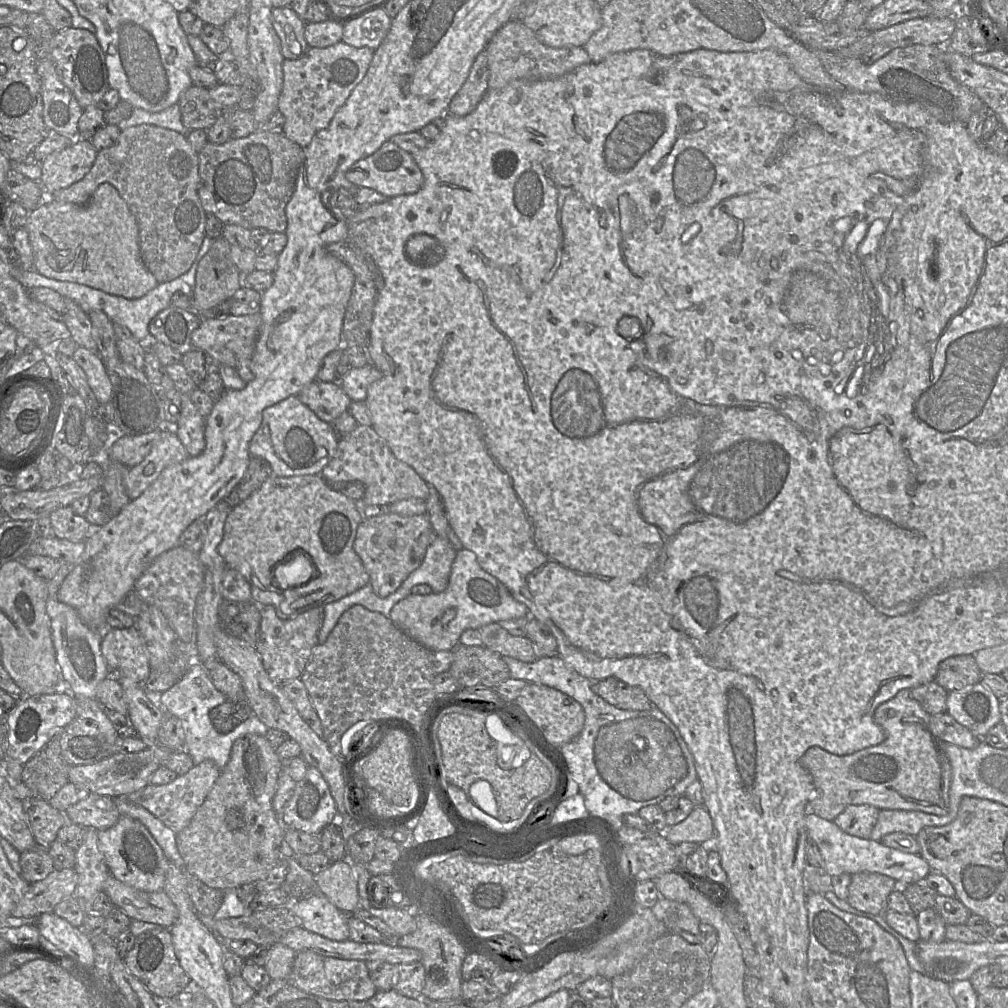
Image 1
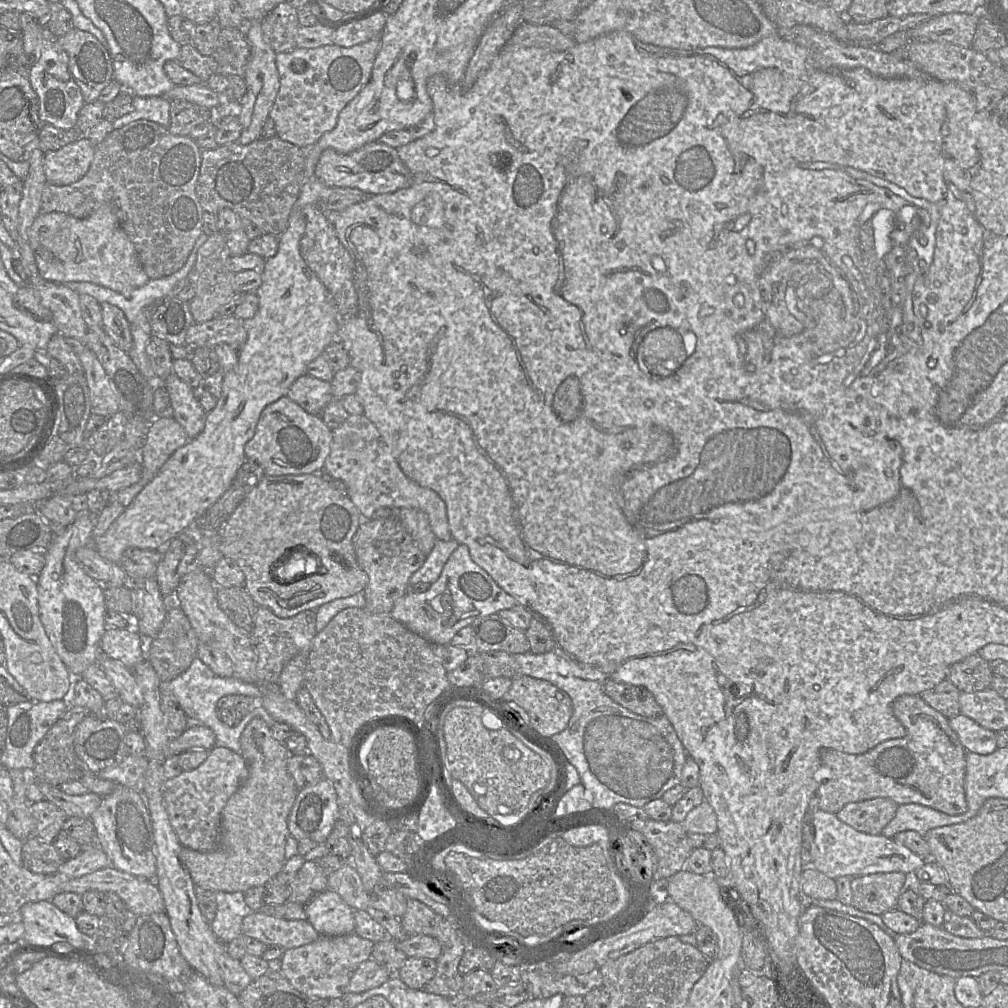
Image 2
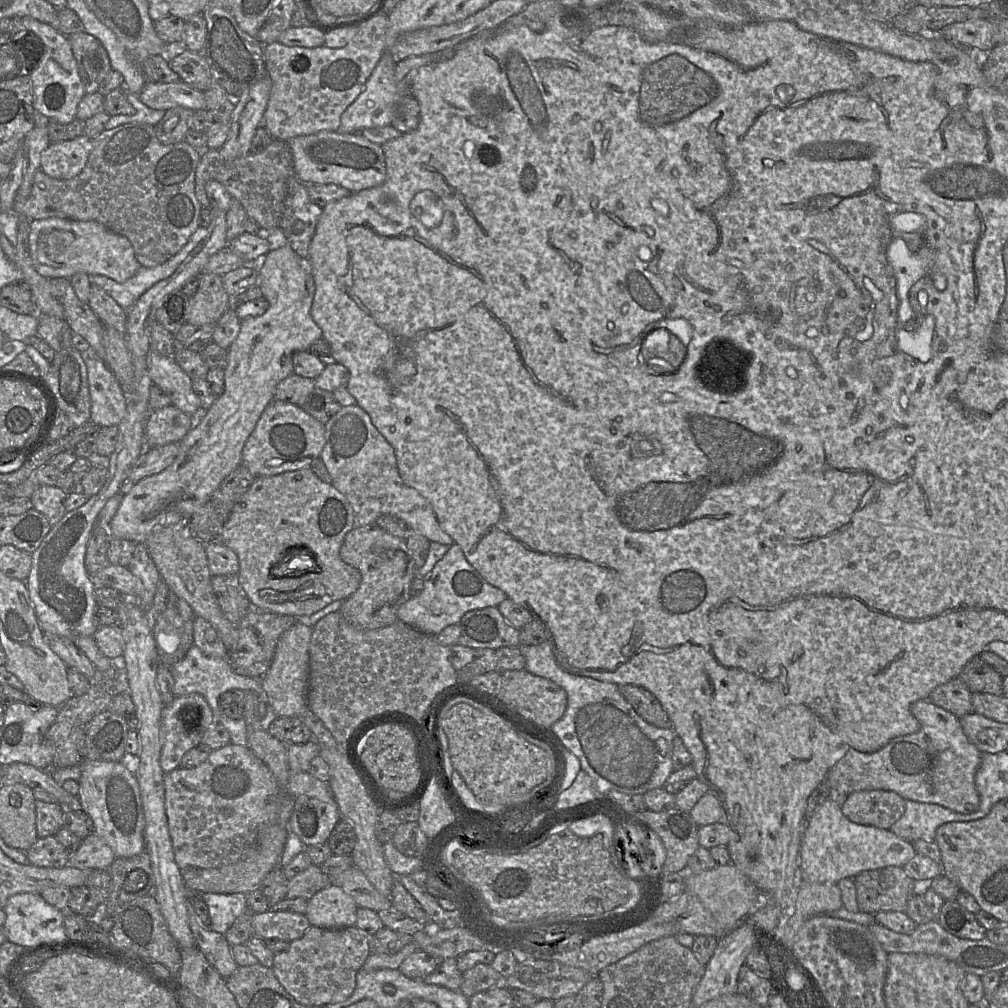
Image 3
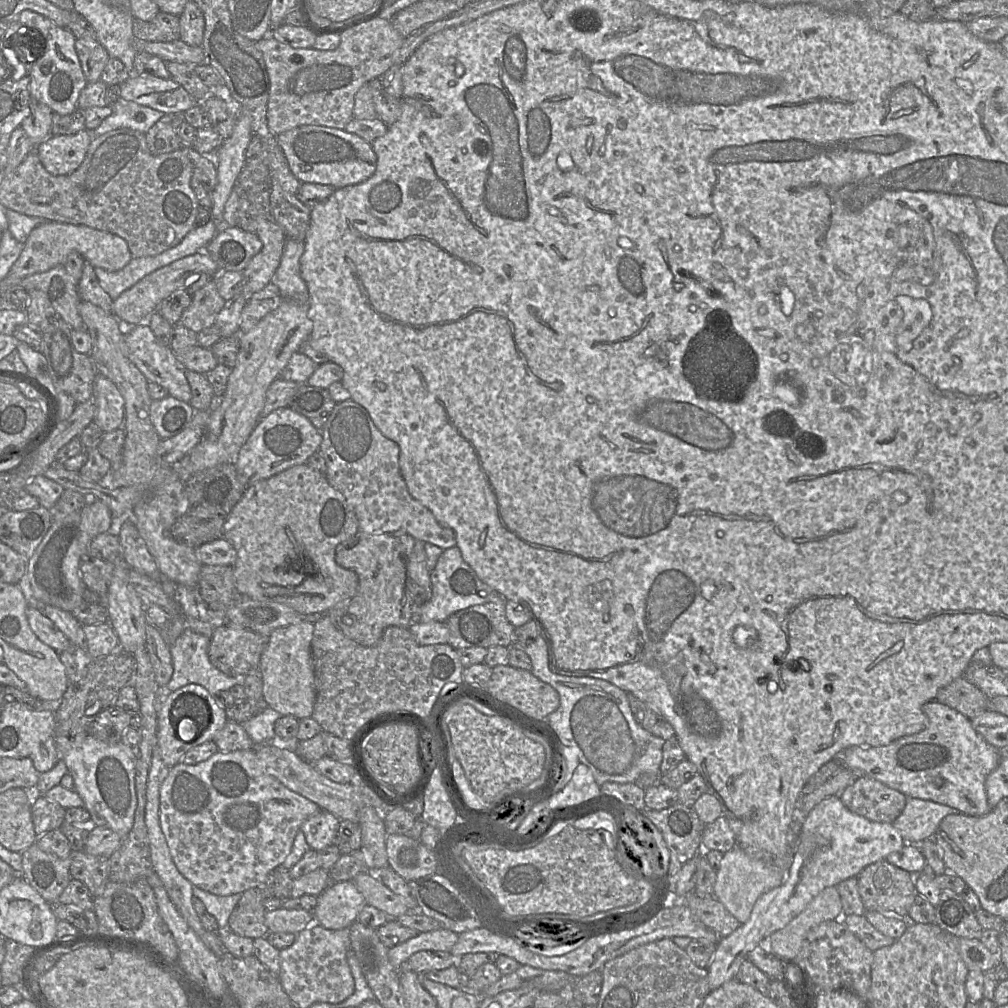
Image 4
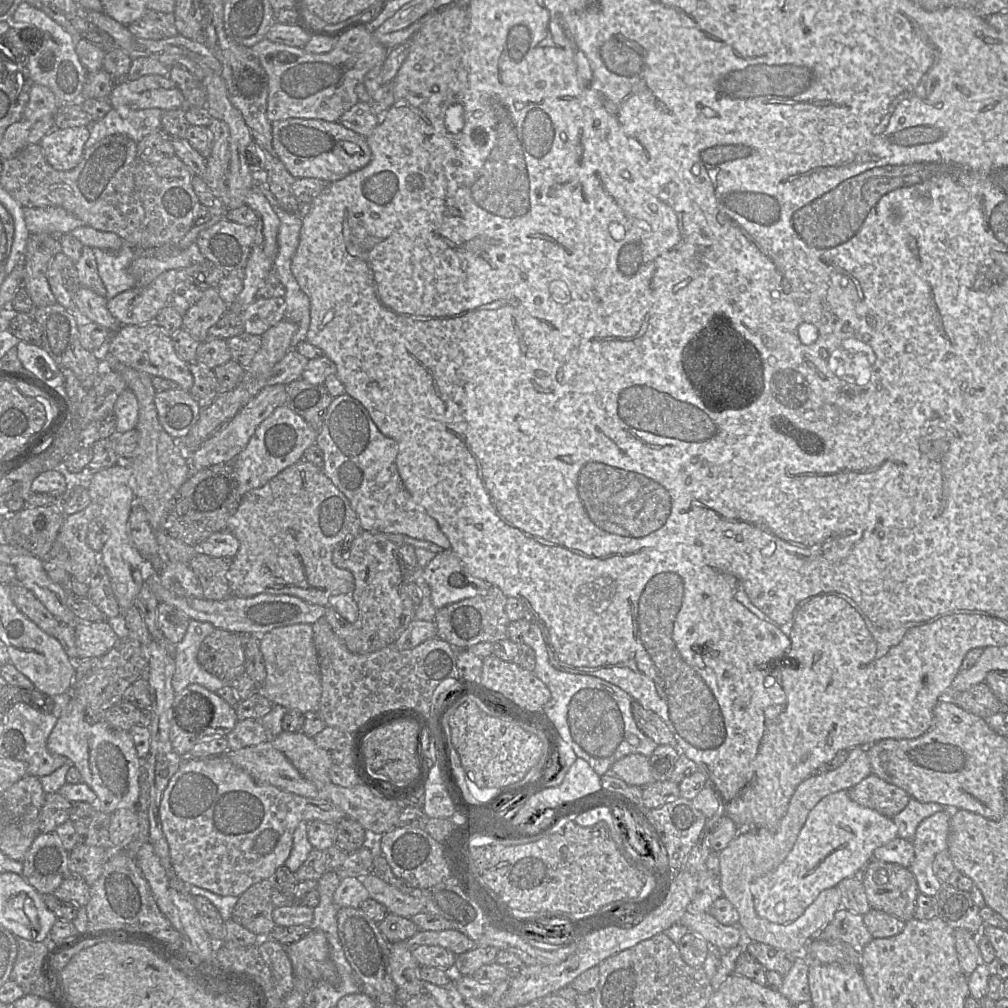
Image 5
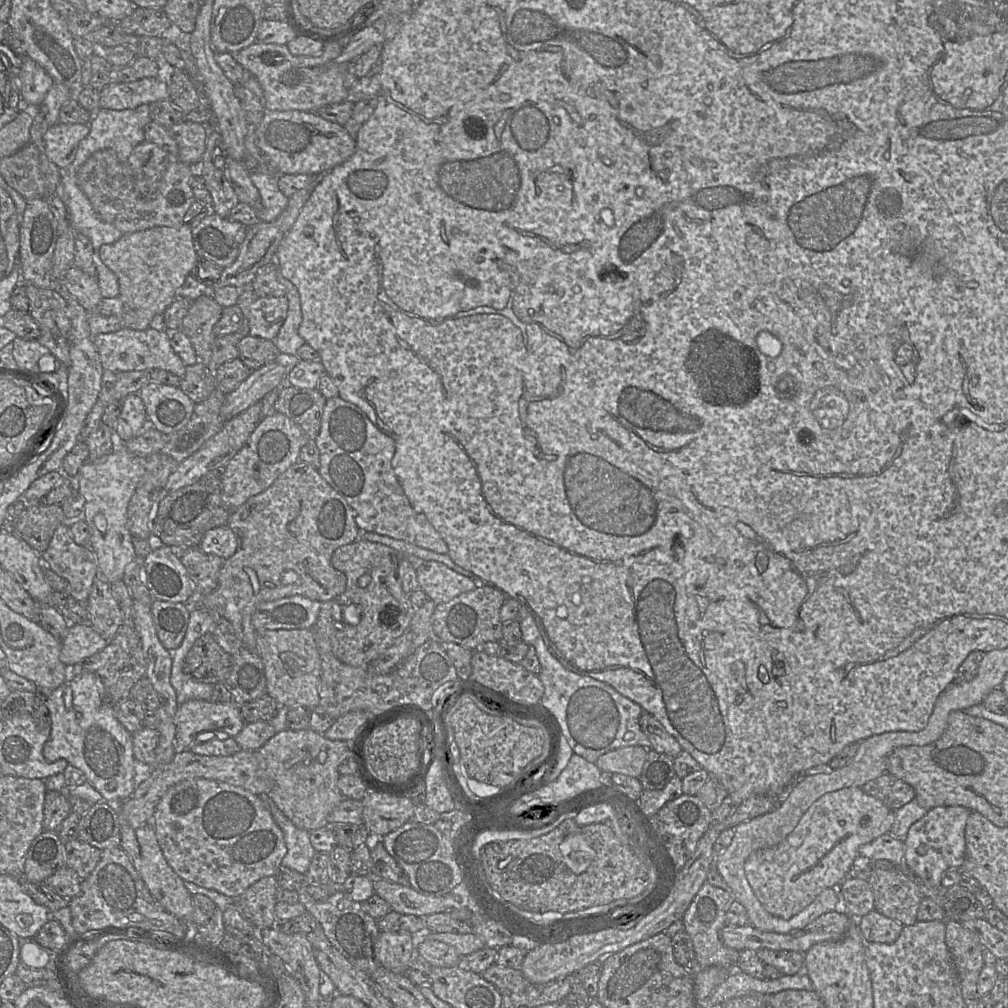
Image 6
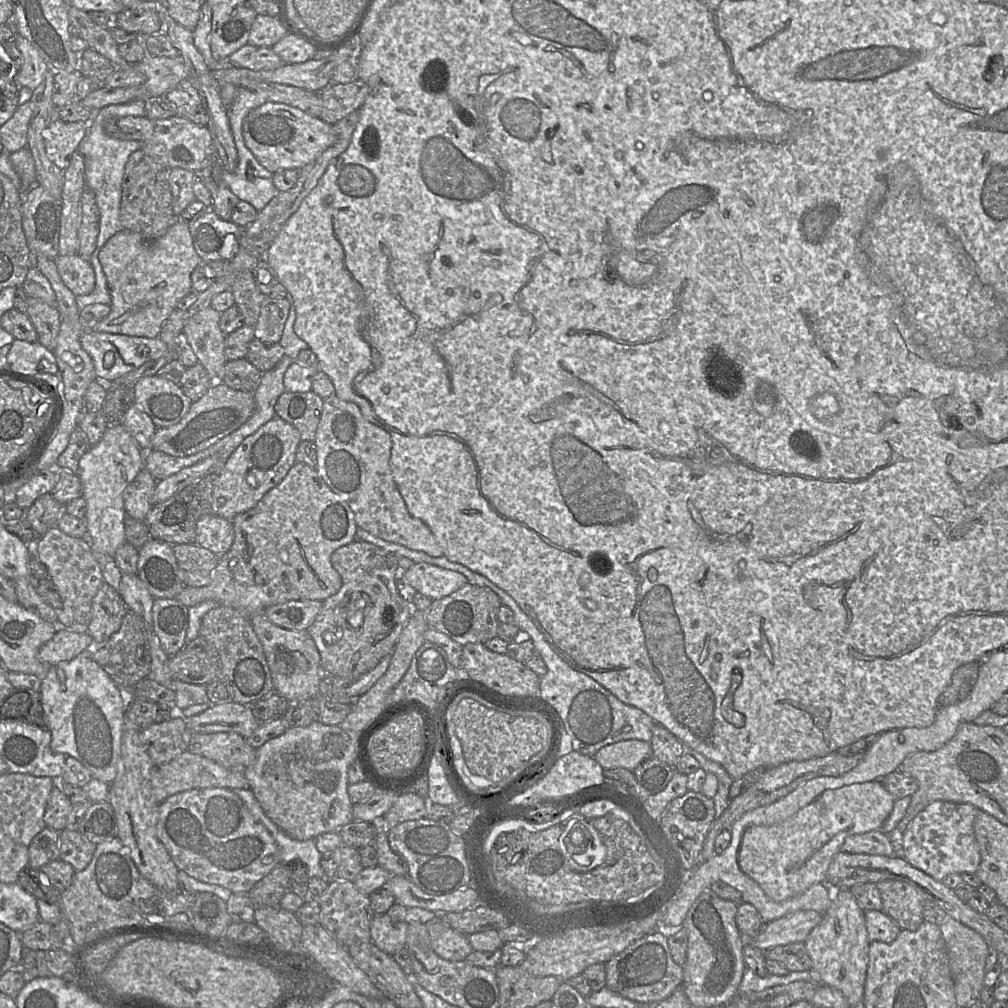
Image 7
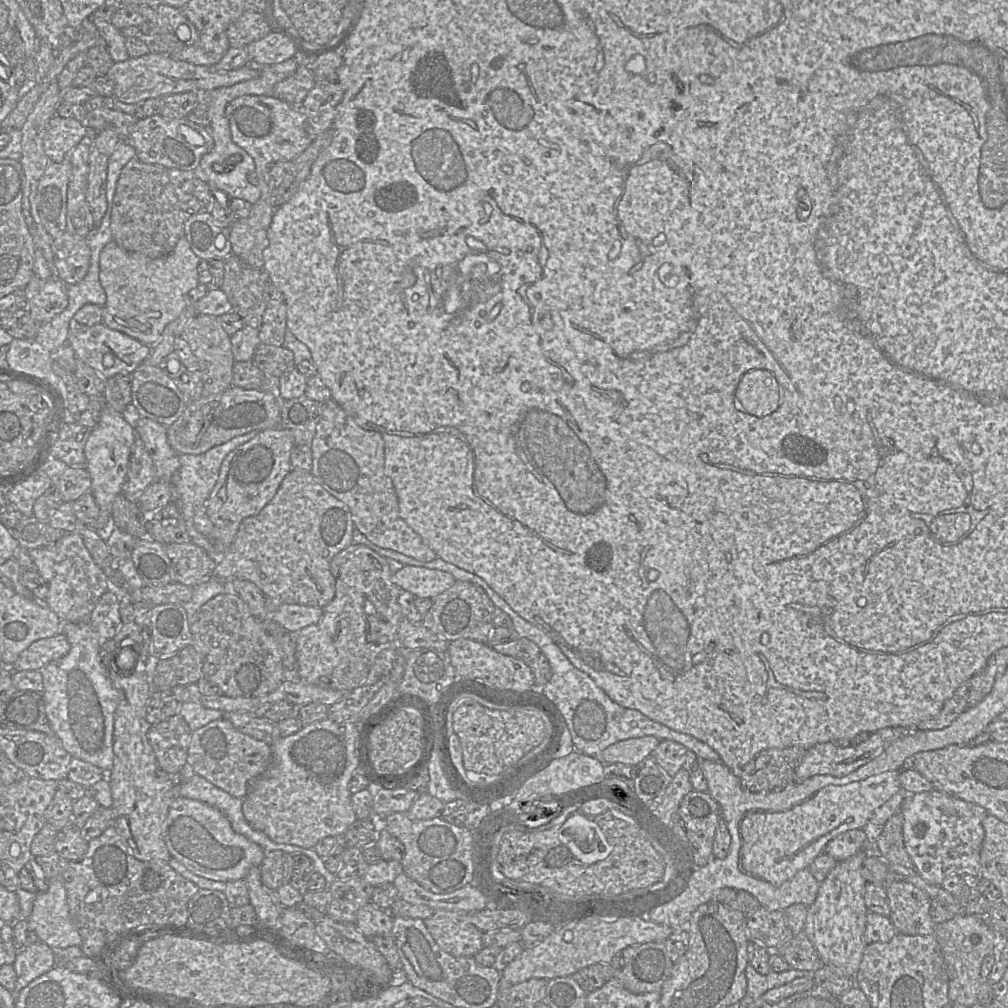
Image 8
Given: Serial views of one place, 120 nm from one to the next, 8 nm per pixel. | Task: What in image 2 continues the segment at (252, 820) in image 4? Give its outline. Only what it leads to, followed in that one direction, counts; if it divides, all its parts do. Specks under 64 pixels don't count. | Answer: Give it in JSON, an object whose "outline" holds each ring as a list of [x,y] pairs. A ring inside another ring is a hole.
{"outline":[[[215,746],[197,768],[183,771],[163,783],[163,804],[170,825],[183,847],[209,852],[218,846],[222,810],[247,777],[248,767],[240,753]]]}

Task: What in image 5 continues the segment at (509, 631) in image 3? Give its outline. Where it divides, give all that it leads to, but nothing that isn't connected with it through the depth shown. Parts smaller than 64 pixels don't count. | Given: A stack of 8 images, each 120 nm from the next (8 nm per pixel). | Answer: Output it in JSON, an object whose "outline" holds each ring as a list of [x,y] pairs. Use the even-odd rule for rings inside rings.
{"outline":[[[490,586],[484,594],[438,609],[434,620],[437,628],[436,637],[448,642],[457,650],[470,648],[479,642],[496,643],[508,639],[510,620],[505,609],[507,599],[499,587]]]}

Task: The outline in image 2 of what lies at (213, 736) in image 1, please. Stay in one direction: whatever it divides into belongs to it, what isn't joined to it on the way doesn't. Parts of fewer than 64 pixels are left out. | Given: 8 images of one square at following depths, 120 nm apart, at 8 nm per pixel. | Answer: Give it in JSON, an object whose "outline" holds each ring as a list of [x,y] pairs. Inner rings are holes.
{"outline":[[[198,657],[192,661],[189,668],[182,674],[168,683],[162,683],[162,690],[163,689],[169,689],[173,693],[180,707],[191,721],[191,725],[204,725],[214,732],[216,737],[216,747],[225,747],[233,752],[240,753],[241,734],[253,718],[262,718],[270,728],[275,723],[271,716],[266,713],[257,703],[256,707],[252,711],[243,716],[238,725],[231,727],[224,724],[218,718],[216,713],[216,705],[220,698],[227,695],[246,695],[252,697],[258,702],[262,696],[262,692],[258,685],[243,682],[235,676],[228,678],[217,676]]]}

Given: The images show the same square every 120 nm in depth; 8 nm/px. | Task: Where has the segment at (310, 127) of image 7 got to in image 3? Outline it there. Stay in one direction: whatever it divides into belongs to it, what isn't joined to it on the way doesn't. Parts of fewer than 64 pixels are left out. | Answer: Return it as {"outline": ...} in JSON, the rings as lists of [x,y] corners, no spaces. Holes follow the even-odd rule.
{"outline":[[[324,130],[296,136],[287,141],[293,154],[294,174],[305,184],[337,184],[352,193],[383,184],[386,160],[381,145],[371,142],[362,133],[339,133]]]}

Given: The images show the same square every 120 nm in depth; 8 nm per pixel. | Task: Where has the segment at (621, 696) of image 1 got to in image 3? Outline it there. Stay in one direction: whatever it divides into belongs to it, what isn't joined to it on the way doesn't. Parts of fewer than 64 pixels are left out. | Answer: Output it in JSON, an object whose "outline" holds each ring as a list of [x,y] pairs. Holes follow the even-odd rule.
{"outline":[[[636,685],[618,686],[621,694],[645,721],[659,728],[671,727],[667,713],[652,693]]]}

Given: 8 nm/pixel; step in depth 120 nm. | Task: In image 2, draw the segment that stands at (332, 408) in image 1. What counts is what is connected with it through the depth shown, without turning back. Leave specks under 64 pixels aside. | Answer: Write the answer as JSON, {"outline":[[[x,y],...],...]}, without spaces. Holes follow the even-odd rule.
{"outline":[[[308,374],[297,378],[287,395],[305,411],[320,415],[322,410],[334,399],[331,384]]]}

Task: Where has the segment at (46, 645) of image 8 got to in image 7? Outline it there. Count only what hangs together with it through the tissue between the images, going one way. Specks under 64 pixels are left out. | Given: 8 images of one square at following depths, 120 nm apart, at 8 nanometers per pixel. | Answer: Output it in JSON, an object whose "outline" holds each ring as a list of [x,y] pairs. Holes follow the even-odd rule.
{"outline":[[[59,627],[54,637],[40,647],[37,657],[40,661],[54,666],[70,661],[94,646],[88,633],[76,633]]]}

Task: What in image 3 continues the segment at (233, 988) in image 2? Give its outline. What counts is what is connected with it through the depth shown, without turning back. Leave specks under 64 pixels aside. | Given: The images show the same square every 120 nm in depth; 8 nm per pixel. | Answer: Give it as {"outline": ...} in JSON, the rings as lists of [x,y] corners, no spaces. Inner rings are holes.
{"outline":[[[191,893],[187,899],[189,926],[196,939],[197,947],[202,951],[208,962],[225,979],[229,978],[237,969],[231,946],[224,934],[206,930],[199,920],[191,902]]]}

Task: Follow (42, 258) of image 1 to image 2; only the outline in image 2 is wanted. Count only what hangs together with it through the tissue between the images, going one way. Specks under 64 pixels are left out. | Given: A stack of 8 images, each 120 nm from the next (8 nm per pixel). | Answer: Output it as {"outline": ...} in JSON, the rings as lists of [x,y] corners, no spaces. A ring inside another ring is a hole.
{"outline":[[[113,202],[104,203],[85,218],[63,212],[40,213],[28,234],[38,271],[45,280],[91,282],[126,297],[150,280],[141,267],[133,243],[119,223],[117,206]]]}

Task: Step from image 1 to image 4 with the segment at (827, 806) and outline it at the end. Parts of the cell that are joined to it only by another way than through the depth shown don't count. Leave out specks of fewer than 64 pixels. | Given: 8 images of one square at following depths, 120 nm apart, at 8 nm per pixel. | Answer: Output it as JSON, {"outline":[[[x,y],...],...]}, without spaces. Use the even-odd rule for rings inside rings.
{"outline":[[[936,700],[922,707],[928,726],[921,732],[878,747],[849,747],[839,759],[856,776],[867,776],[906,797],[929,800],[955,808],[968,816],[983,816],[991,809],[985,790],[986,777],[997,768],[1001,750],[989,744],[972,727],[971,720]]]}

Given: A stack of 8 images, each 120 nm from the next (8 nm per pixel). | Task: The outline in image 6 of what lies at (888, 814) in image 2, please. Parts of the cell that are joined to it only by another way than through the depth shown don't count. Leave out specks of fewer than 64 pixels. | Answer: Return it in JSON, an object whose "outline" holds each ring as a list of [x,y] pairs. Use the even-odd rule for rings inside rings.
{"outline":[[[888,772],[867,782],[861,789],[866,794],[879,799],[892,811],[909,803],[916,795],[912,786]]]}

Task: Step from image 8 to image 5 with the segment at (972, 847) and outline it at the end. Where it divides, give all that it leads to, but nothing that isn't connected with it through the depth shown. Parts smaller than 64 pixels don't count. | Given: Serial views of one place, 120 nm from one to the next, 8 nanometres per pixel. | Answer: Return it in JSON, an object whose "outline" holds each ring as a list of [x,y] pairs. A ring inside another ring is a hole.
{"outline":[[[945,809],[924,819],[911,840],[914,858],[909,869],[916,879],[919,893],[929,897],[935,897],[943,886],[933,871],[933,861],[938,853],[947,851],[951,811]]]}

